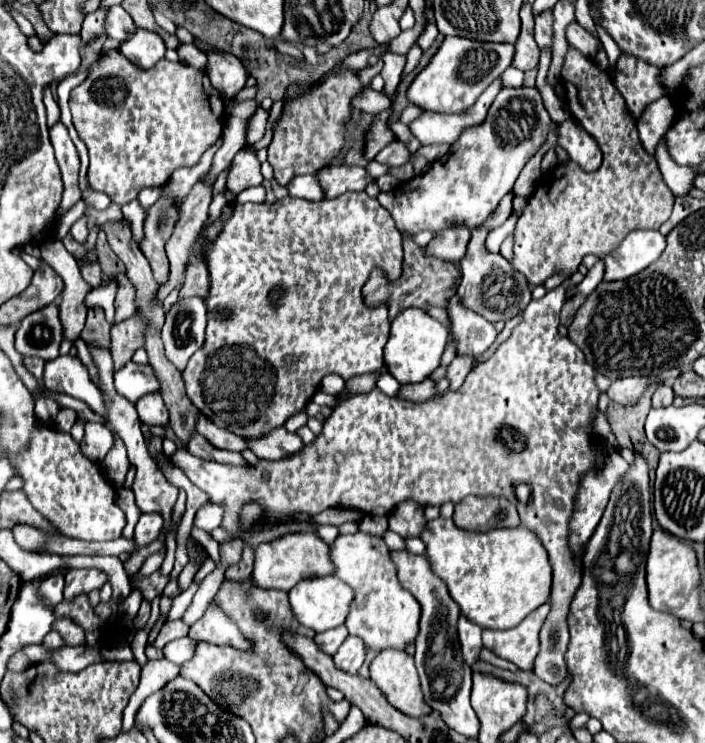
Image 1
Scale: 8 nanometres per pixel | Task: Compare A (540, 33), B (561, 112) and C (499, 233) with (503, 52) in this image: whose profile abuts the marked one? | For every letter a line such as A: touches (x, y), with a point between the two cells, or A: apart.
A: apart
B: apart
C: apart

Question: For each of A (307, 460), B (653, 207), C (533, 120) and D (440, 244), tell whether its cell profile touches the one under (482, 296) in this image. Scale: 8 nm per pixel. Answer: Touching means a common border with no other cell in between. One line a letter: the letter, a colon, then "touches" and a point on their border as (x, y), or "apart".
A: touches (526, 306)
B: touches (522, 273)
C: touches (492, 212)
D: touches (466, 247)

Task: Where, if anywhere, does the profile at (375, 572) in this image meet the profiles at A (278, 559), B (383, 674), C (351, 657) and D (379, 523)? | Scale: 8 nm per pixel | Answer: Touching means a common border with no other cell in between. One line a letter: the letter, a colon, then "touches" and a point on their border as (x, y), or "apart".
A: touches (330, 560)
B: touches (393, 649)
C: touches (359, 638)
D: touches (369, 534)

